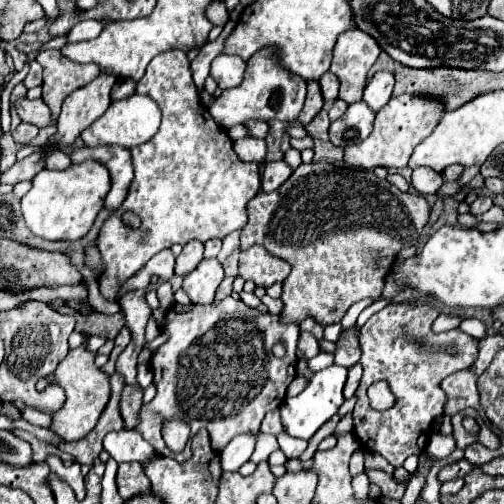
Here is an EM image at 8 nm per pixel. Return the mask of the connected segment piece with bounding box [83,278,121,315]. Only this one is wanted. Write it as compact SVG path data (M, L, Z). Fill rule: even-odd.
M84 278L83 284L89 290L88 301L96 311L107 315L119 312L121 307L118 302L109 302L101 296L99 283L97 281Z

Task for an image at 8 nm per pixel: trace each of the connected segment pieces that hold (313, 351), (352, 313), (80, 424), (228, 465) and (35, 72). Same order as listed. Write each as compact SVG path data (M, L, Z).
M301 332L301 342L299 342L299 346L297 346L297 356L299 356L299 360L301 358L313 358L313 356L317 356L321 350L319 350L319 344L317 344L317 340L315 340L315 336L311 336L309 332Z
M367 298L353 304L348 309L348 311L346 312L346 314L344 315L340 322L342 327L345 329L352 328L353 326L355 326L359 314L373 302L374 302L373 299Z
M83 342L79 348L71 350L65 356L65 360L57 366L53 378L49 378L49 380L55 380L57 384L61 384L67 394L65 406L53 414L53 424L51 424L51 430L57 432L63 440L85 438L97 424L97 420L109 400L109 378L95 366L93 360L95 360L95 352L89 352L87 342Z
M247 432L247 434L239 434L235 440L231 440L227 444L227 448L221 452L223 470L229 470L229 472L239 470L239 466L243 466L251 458L255 444L257 444L257 436L259 436L259 432Z
M35 60L29 64L29 74L25 76L23 82L25 82L27 88L33 88L33 86L41 84L41 66Z

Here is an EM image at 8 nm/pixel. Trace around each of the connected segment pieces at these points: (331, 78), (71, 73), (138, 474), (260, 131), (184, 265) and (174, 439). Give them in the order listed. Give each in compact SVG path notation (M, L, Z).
M327 72L319 78L319 84L321 84L321 92L323 92L323 98L325 100L335 100L339 96L339 80L335 74Z
M41 50L37 62L43 66L43 100L51 110L51 118L57 120L63 100L93 82L99 76L97 64L77 64L59 54L59 50Z
M125 462L125 464L119 464L117 488L119 488L119 494L123 500L131 500L135 496L149 494L151 482L145 476L139 462Z
M247 122L245 126L249 128L249 136L253 136L253 138L267 138L267 134L269 134L267 122Z
M193 240L193 242L187 242L183 246L183 252L177 256L177 264L175 264L175 274L179 276L187 276L201 260L203 260L203 242L199 240Z
M181 420L167 422L163 428L163 440L171 452L181 452L189 440L189 424Z

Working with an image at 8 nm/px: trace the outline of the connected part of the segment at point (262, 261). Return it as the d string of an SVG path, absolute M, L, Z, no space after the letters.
M251 246L241 252L239 276L253 280L257 286L269 288L275 282L283 282L289 274L289 264L285 260L269 254L263 246Z

